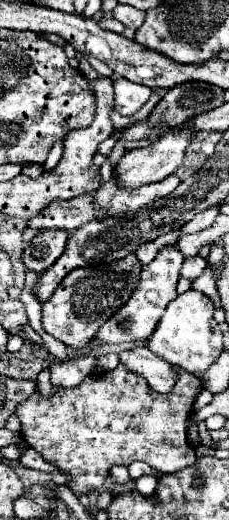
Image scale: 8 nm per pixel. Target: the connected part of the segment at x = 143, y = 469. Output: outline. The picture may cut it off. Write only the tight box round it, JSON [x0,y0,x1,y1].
[128,462,163,479]

